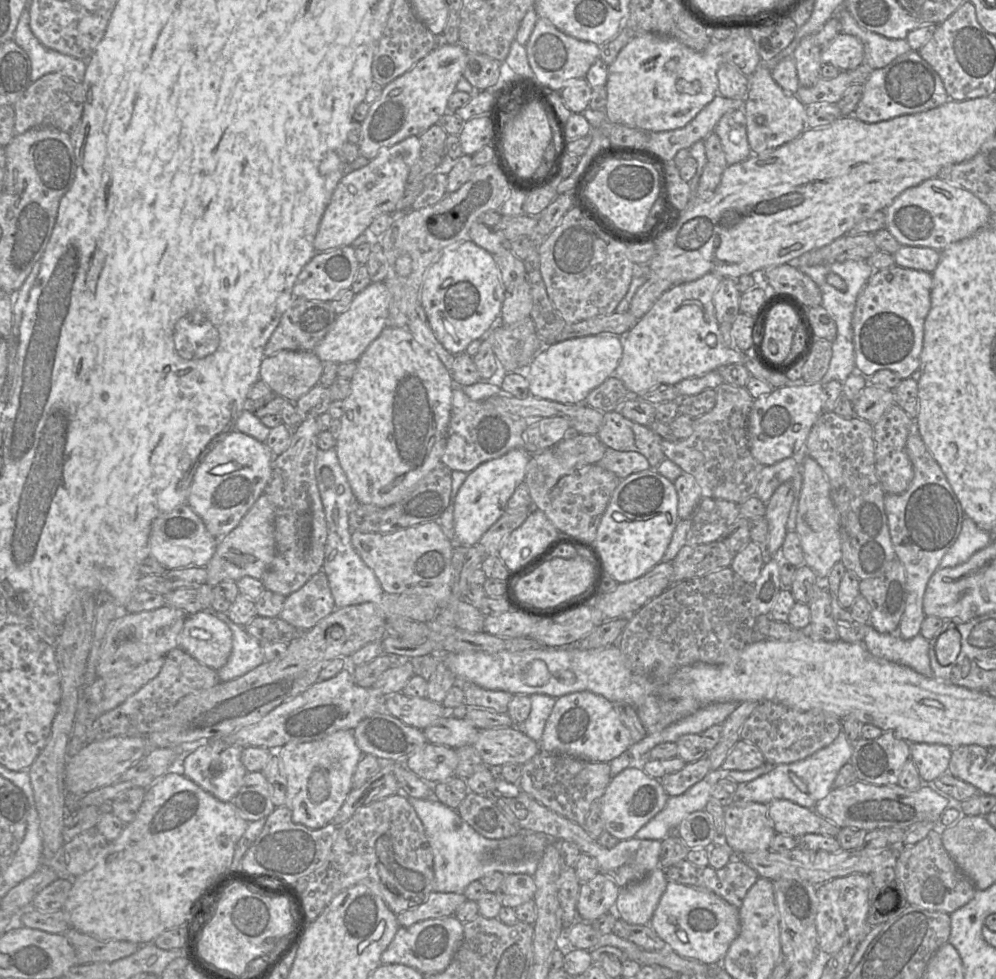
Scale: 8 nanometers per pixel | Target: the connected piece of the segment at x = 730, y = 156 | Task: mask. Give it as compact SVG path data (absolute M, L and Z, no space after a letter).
M743 109L725 113L715 126L714 132L721 141L728 165L739 163L751 156Z

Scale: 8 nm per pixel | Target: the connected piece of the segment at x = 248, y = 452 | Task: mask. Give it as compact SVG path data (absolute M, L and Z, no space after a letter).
M239 431L229 433L204 456L194 473L186 503L202 519L213 537L220 539L230 533L264 493L271 478L271 464L274 458L265 443Z

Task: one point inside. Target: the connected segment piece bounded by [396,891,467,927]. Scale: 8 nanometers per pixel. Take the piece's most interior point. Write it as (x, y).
(438, 904)

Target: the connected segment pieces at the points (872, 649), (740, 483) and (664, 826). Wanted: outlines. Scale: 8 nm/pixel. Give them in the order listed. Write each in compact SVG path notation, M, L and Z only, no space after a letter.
M868 625L863 640L867 650L875 657L912 668L928 678L934 678L930 667L929 640L922 635L904 640L898 633L883 634Z
M723 382L716 389L714 408L694 419L693 434L677 443L661 441L667 459L691 474L701 489L702 498L722 499L740 504L755 496L763 465L751 454L748 419L754 398L745 387Z
M722 769L711 770L683 794L669 797L664 808L637 831L635 838L662 841L689 814L705 810L713 787L722 778Z

